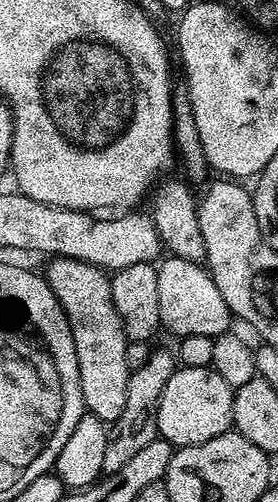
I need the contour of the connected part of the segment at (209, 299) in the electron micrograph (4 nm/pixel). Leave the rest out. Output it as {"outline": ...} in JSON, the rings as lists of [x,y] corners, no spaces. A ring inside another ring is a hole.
{"outline":[[[169,256],[157,266],[157,275],[159,316],[166,331],[169,329],[171,333],[177,334],[178,339],[187,336],[207,336],[215,339],[230,329],[231,315],[227,300],[223,300],[223,292],[219,292],[215,280],[202,263]]]}

